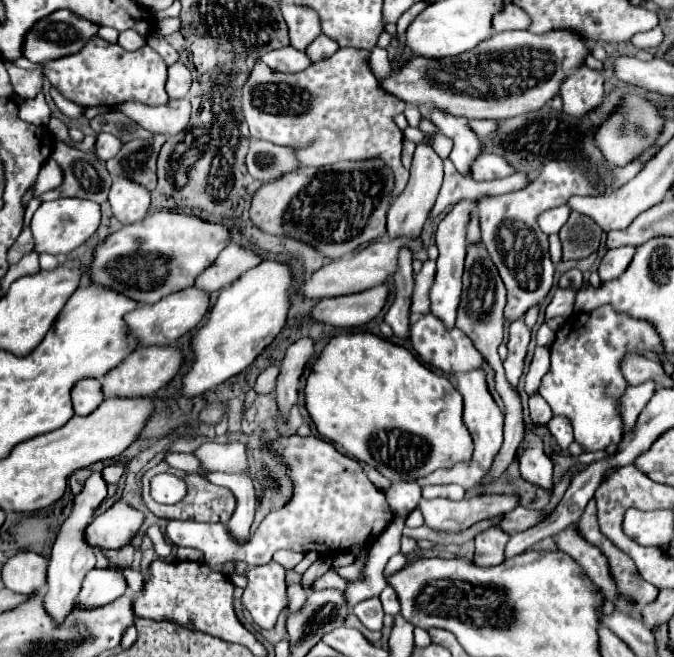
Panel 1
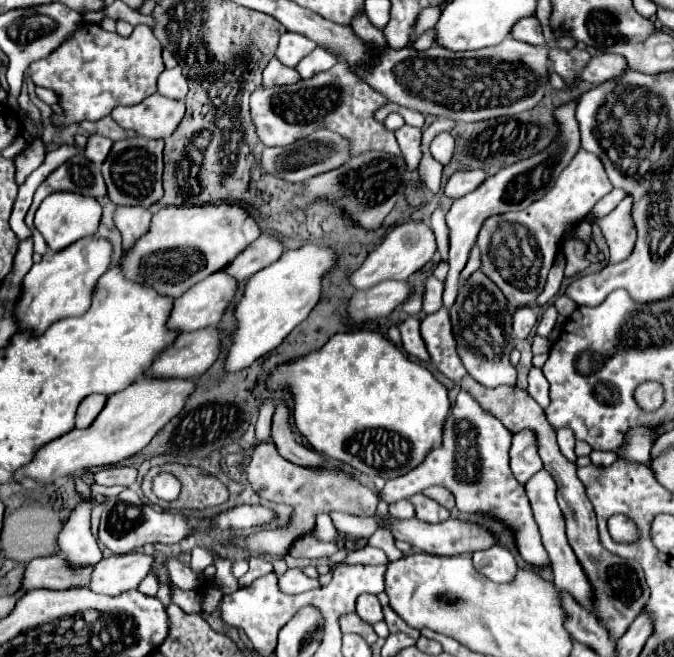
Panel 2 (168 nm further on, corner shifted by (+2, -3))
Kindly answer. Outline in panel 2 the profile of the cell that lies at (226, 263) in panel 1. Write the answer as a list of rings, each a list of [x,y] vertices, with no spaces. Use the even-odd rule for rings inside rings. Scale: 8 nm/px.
[[[262,234],[242,254],[238,254],[236,260],[232,260],[232,264],[228,264],[224,272],[234,276],[238,282],[246,282],[250,276],[276,262],[282,254],[284,254],[284,244],[270,234]]]

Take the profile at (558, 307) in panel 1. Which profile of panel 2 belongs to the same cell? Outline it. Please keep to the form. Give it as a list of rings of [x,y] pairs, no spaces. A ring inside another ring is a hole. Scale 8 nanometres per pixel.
[[[548,306],[546,312],[544,312],[544,316],[542,316],[542,320],[540,320],[540,324],[538,324],[538,328],[536,328],[536,334],[548,338],[550,332],[552,332],[552,328],[554,328],[554,324],[556,324],[556,318],[558,318],[556,308]]]

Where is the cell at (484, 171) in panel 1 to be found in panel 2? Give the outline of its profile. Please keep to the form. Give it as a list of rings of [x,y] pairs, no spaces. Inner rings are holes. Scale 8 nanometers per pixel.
[[[470,170],[470,172],[456,172],[450,176],[446,188],[444,188],[444,194],[452,200],[472,192],[474,188],[478,188],[482,182],[484,182],[486,174],[482,170]]]

